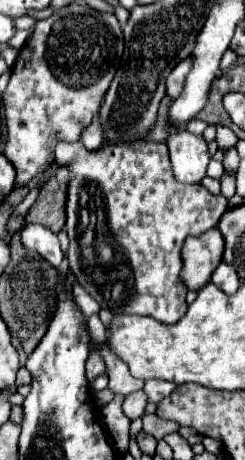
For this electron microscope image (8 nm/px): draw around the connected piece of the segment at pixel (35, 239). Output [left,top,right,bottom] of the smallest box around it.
[21,224,63,268]

